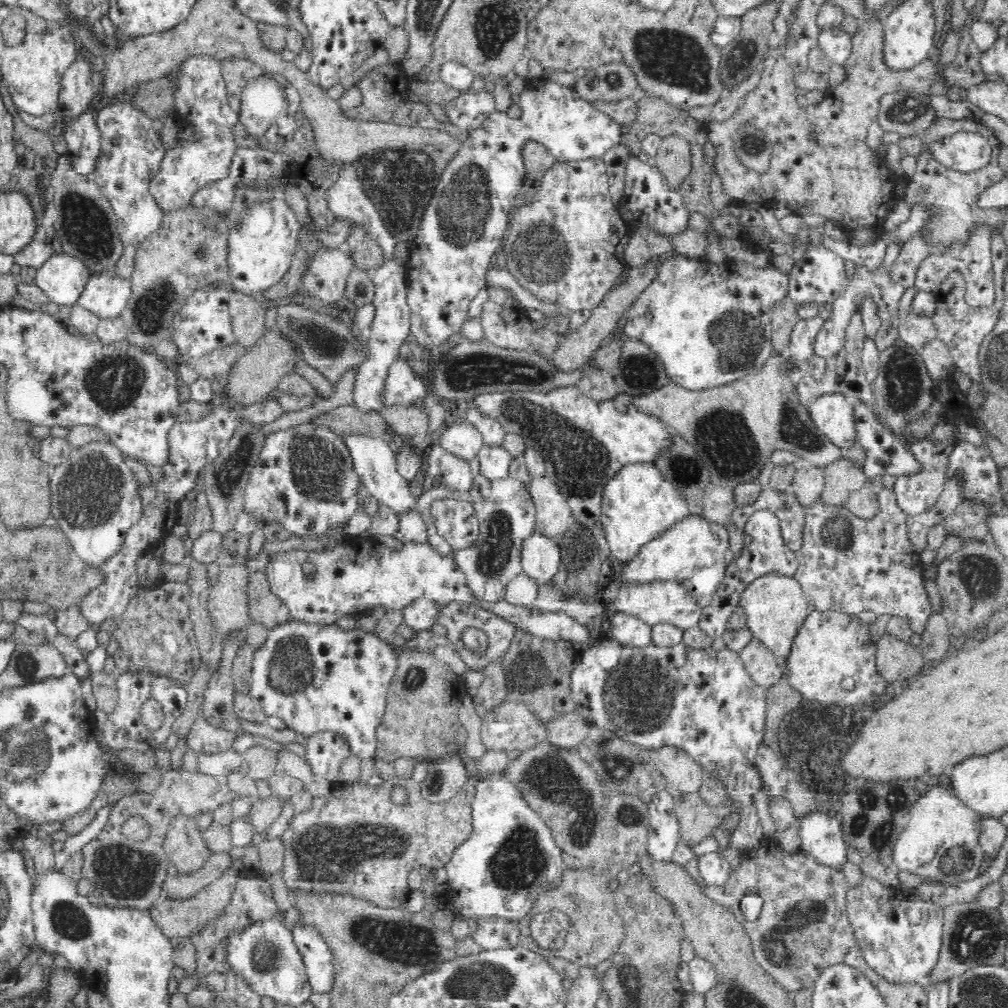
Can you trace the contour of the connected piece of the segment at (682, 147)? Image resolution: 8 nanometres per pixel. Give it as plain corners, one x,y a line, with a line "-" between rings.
679,131
662,137
652,162
675,192
690,172
691,154
690,144
680,136

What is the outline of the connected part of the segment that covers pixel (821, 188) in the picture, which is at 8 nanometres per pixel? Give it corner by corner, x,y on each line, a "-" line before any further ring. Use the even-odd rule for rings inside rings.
864,18
857,31
851,36
851,53
843,65
846,69
846,81
828,92
828,96
820,104
809,109
802,109
797,102
795,71
784,56
784,50
772,38
764,58
764,70
760,72
758,86
745,96
745,102
738,108
730,120
724,123
708,123
705,125
709,141
716,150
713,166
720,176
724,193
732,199
765,204
771,207
782,200
790,213
799,217
814,214
833,219
841,223
842,231
853,236
858,228
872,228
877,231
888,218
888,213
898,205
896,184
890,181
890,168
885,160
878,157
868,146
868,129
877,120
880,98
884,94
899,93
915,88
924,95
934,81
938,80
937,64
930,58
922,60
913,70
893,70
886,63
884,56
884,21
881,18
-
742,124
754,124
767,135
772,144
771,160
764,173
756,173
746,168
735,158
732,135

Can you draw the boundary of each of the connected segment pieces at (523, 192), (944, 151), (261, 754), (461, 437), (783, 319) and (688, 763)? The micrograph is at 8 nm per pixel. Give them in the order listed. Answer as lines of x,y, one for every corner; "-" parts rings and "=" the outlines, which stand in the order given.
528,141
521,152
523,158
523,188
515,194
516,204
524,202
524,196
535,193
541,185
542,175
556,160
547,148
538,142
=
959,131
946,136
931,150
944,166
965,173
985,167
991,159
991,145
973,131
=
254,746
241,754
241,764
239,771
243,775
255,780
265,780
271,783
271,778
275,773
277,754
263,746
=
468,420
448,425
439,437
439,444
452,454
466,459
478,456
485,442
480,431
=
786,297
773,309
771,350
774,350
774,355
780,356
780,359
786,358
793,326
800,320
796,313
797,308
798,304
=
672,746
653,752
651,764
659,770
667,786
676,788
682,794
696,792
702,784
704,770
698,761

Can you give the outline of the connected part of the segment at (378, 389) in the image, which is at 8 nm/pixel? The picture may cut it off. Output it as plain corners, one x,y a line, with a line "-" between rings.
392,259
385,260
370,275
375,288
373,303
376,307
376,318
368,330
369,360
362,362
357,368
352,389
353,404
361,412
378,412
384,407
388,370
394,361
400,360
399,349
408,338
411,327
410,309
406,300
405,267
396,264

